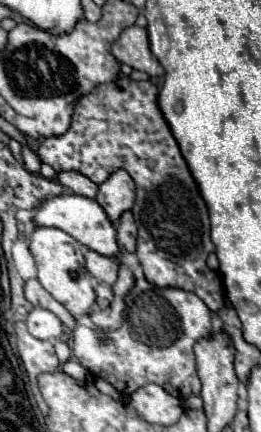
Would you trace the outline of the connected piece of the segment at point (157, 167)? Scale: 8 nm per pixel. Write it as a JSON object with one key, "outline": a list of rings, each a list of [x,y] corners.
{"outline":[[[120,75],[116,81],[98,85],[92,93],[80,97],[74,107],[70,129],[62,135],[46,137],[36,155],[42,163],[56,171],[78,171],[86,175],[96,185],[104,183],[114,171],[124,169],[136,183],[136,203],[132,215],[138,225],[138,247],[136,255],[144,269],[144,277],[156,287],[180,287],[184,291],[196,293],[210,311],[218,311],[224,305],[222,279],[216,271],[206,267],[208,253],[214,251],[210,241],[210,221],[204,199],[198,193],[196,181],[180,155],[180,149],[158,109],[158,89],[150,81],[142,81],[142,91],[136,81]]]}

